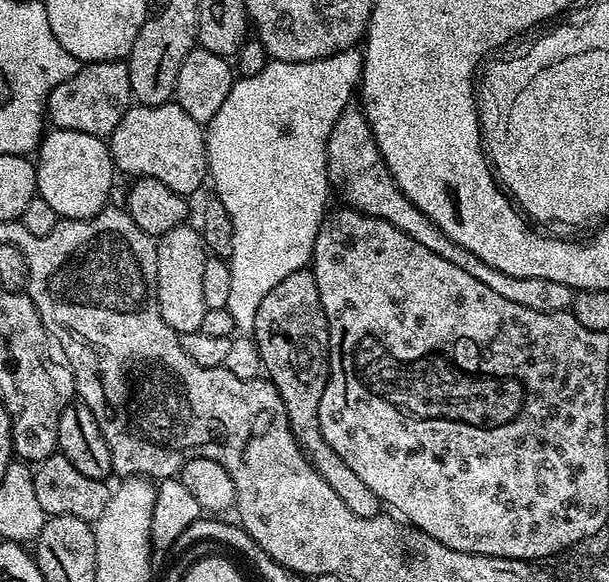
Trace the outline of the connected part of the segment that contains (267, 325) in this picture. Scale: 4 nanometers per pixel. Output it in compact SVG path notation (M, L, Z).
M309 269L292 272L292 276L284 276L268 296L264 296L260 309L256 312L253 340L258 346L259 356L262 358L262 369L265 377L280 392L290 427L294 433L298 446L306 453L306 458L328 480L328 485L356 516L371 518L376 516L384 504L336 456L332 444L324 440L318 413L320 400L324 396L324 388L330 379L330 329L328 320L324 316L324 308L320 304L320 292L316 288L316 280Z

